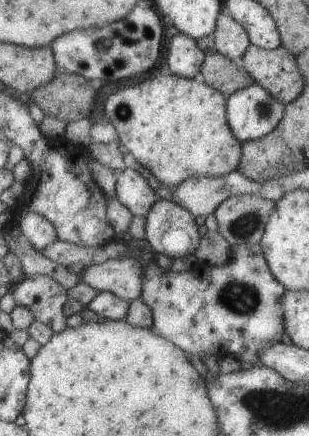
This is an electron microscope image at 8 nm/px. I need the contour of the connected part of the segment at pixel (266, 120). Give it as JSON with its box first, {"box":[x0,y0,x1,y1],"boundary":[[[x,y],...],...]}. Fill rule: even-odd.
{"box":[226,85,284,143],"boundary":[[[249,85],[226,98],[227,125],[241,143],[265,137],[283,118],[284,105],[261,85]]]}

